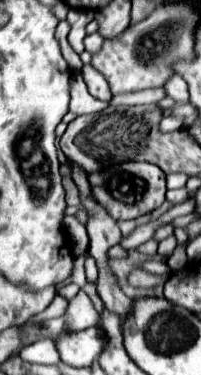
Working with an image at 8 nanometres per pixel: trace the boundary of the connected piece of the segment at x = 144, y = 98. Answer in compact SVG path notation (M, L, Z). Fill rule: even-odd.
M148 88L130 94L118 94L112 98L112 104L154 104L164 96L164 88Z

